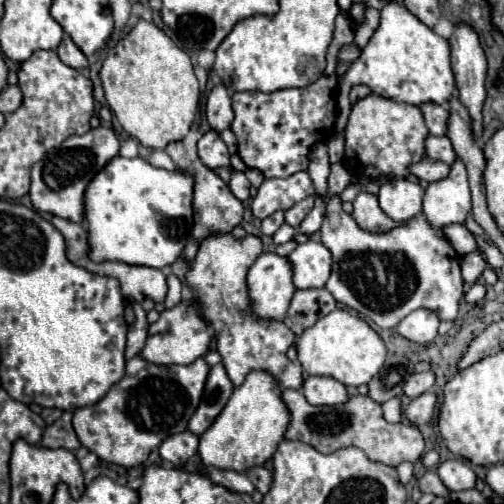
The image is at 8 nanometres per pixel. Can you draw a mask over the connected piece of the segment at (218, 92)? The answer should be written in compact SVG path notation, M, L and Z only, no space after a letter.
M223 84L215 86L207 98L207 120L209 120L211 128L217 132L227 130L233 122L231 92Z

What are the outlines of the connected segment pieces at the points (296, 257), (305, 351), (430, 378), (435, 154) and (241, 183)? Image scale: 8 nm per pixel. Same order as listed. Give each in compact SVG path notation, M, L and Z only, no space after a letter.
M315 240L299 244L289 260L293 264L293 284L297 288L323 288L331 276L331 252Z
M341 308L323 316L315 326L297 336L297 360L305 372L313 376L331 376L345 386L369 384L369 380L383 368L385 358L387 346L381 336L365 320Z
M417 372L417 374L413 374L413 376L405 382L403 392L405 392L405 396L409 396L409 398L417 398L419 394L431 390L433 384L435 384L435 374L433 374L433 372Z
M429 136L425 140L425 148L427 148L427 156L433 158L433 160L439 160L439 162L445 162L445 164L453 164L457 160L457 154L451 146L451 140L447 136Z
M237 170L231 172L229 188L231 188L231 192L233 192L241 202L249 198L249 182L247 182L247 178L245 178L243 172L237 172Z

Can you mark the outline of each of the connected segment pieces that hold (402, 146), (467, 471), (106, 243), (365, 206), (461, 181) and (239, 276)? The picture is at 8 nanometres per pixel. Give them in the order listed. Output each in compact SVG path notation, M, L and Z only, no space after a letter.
M369 94L351 108L345 128L345 166L351 170L351 174L369 176L369 180L377 180L381 176L407 178L409 166L425 158L423 138L427 138L427 134L429 130L419 106Z
M461 460L441 462L439 476L441 476L443 484L453 492L471 490L471 488L475 488L475 482L477 482L477 474L469 466L465 466Z
M113 158L87 186L85 192L85 222L89 230L91 260L93 262L125 262L151 268L163 268L173 264L185 244L187 236L195 224L193 220L193 178L183 172L169 172L163 168L153 168L143 158Z
M359 194L355 198L353 206L355 206L353 218L355 218L357 226L367 232L387 232L397 226L395 220L391 220L391 218L387 218L387 214L383 214L383 210L379 208L377 196L373 196L373 194Z
M461 160L451 166L445 180L431 182L423 198L423 214L435 228L449 224L463 224L471 212L471 192L467 184L467 170Z
M211 234L211 238L205 238L201 242L193 264L191 264L189 272L185 274L185 282L191 288L193 298L199 302L199 316L209 324L209 328L215 334L217 352L221 354L223 366L235 388L243 384L245 376L251 370L265 370L265 372L273 374L281 388L301 388L303 370L299 364L295 364L287 358L287 350L295 344L295 334L283 322L263 320L249 308L251 298L249 298L249 288L247 288L245 276L261 252L263 252L263 242L261 242L261 238L257 238L253 234L247 234L245 238L235 238L233 234Z

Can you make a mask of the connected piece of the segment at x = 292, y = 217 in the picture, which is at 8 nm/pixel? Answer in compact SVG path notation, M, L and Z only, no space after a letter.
M315 196L305 198L303 202L297 202L291 210L287 210L287 212L285 212L285 222L287 222L287 224L291 224L291 226L299 226L299 224L303 222L303 218L311 212L313 202L315 202Z

